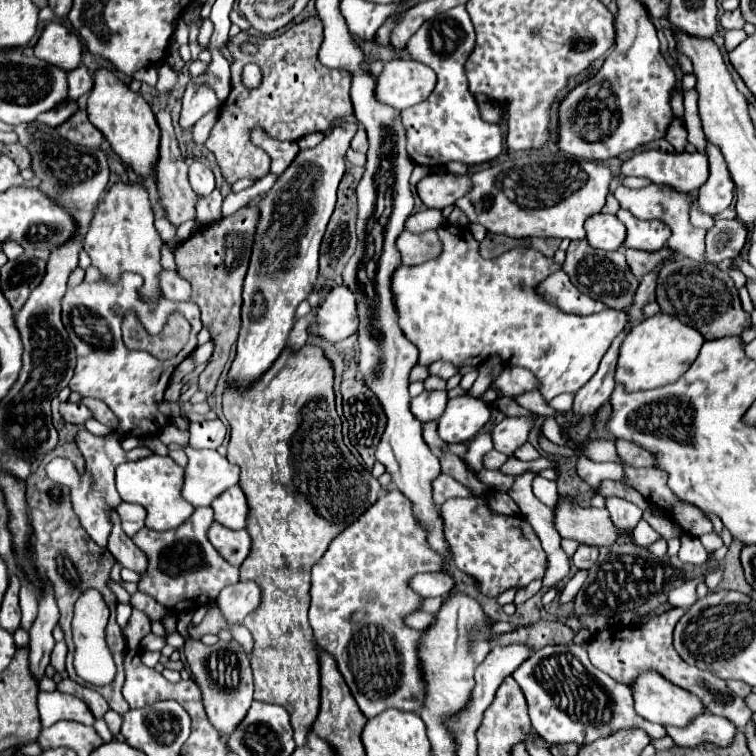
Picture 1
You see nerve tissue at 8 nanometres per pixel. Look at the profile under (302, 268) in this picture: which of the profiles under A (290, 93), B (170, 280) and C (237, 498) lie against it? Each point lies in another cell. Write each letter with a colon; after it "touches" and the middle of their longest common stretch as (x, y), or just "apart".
A: touches (333, 124)
B: apart
C: apart

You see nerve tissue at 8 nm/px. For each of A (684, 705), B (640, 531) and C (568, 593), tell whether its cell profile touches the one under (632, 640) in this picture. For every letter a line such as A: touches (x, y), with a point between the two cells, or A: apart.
A: touches (672, 684)
B: apart
C: apart

